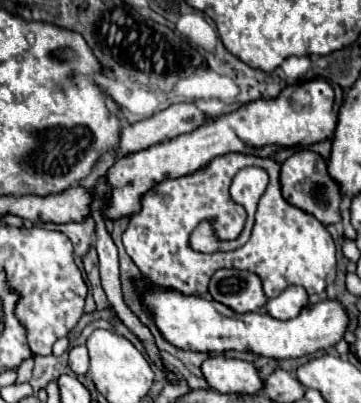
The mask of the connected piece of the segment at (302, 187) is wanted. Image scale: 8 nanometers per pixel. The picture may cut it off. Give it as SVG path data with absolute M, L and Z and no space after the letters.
M301 149L293 153L287 161L281 165L281 195L287 203L315 215L323 225L329 223L339 223L339 203L343 201L343 193L339 191L339 185L329 177L327 173L327 163L313 151Z

